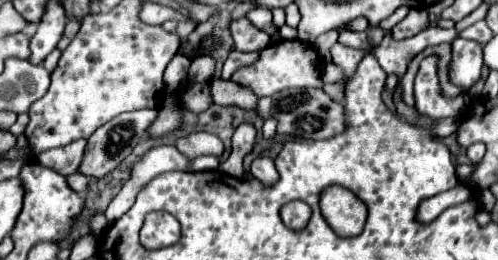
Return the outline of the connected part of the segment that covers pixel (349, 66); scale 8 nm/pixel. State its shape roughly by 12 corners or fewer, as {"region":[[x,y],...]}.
{"region":[[342,43],[330,47],[332,61],[352,75],[362,61],[360,49],[344,47]]}

